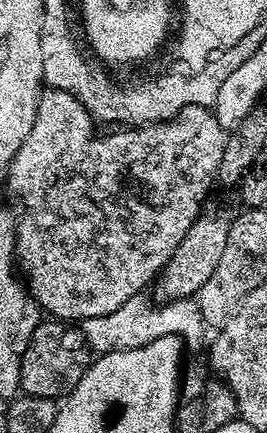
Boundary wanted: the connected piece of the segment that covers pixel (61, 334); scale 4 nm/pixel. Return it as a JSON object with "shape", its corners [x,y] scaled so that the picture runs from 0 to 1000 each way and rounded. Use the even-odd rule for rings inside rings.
{"shape":[[[232,741],[146,744],[142,758],[127,762],[105,788],[105,806],[90,806],[90,824],[75,843],[67,891],[94,910],[228,926],[262,910],[300,880],[300,871],[315,871],[345,820],[311,767],[292,760],[273,764],[262,755],[273,753]]]}

